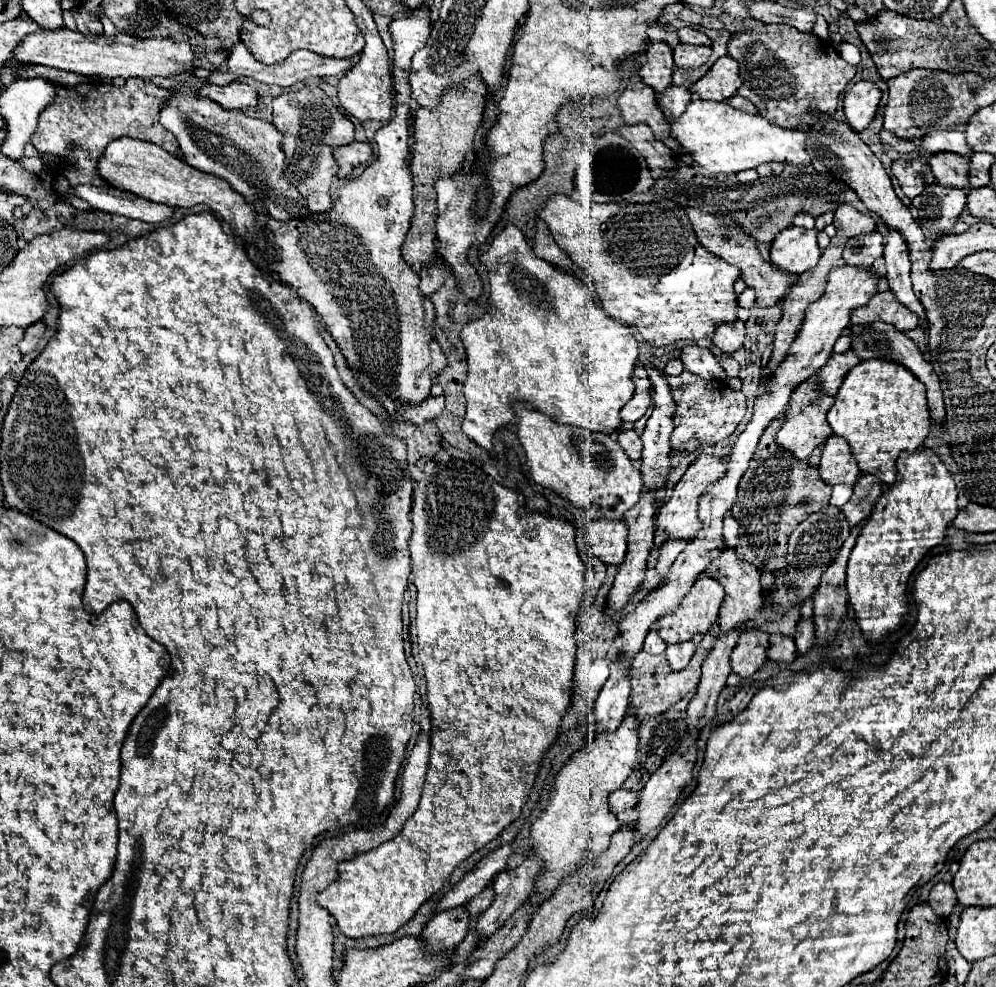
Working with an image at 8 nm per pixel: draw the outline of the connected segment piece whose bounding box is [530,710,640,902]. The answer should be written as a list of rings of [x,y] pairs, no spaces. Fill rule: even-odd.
[[[626,710],[624,720],[622,720],[622,724],[618,726],[616,732],[598,734],[594,744],[586,746],[582,752],[572,756],[568,760],[568,764],[560,770],[560,774],[554,782],[552,798],[546,804],[544,812],[538,816],[538,820],[532,824],[532,834],[530,834],[530,840],[532,840],[530,856],[540,856],[540,860],[544,860],[544,874],[538,876],[536,886],[534,886],[534,894],[540,894],[542,902],[552,896],[552,890],[558,888],[562,878],[570,876],[578,868],[578,864],[588,863],[596,856],[600,856],[604,852],[604,848],[608,848],[610,836],[620,828],[616,814],[608,806],[608,796],[610,796],[610,792],[622,788],[624,780],[634,770],[636,752],[638,752],[638,744],[640,744],[640,732],[638,730],[640,730],[640,722],[636,720],[636,714]]]

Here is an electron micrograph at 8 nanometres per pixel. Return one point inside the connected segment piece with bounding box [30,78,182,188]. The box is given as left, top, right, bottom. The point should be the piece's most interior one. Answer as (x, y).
(76, 128)

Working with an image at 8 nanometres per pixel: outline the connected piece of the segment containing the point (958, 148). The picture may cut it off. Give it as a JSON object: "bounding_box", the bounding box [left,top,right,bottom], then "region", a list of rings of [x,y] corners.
{"bounding_box":[918,130,972,156],"region":[[[932,130],[922,138],[918,156],[934,156],[940,152],[954,152],[960,156],[972,156],[972,148],[966,142],[966,134],[958,130]]]}

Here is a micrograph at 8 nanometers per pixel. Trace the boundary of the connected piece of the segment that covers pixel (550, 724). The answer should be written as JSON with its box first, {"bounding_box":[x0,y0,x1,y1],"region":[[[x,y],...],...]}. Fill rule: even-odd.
{"bounding_box":[318,460,586,938],"region":[[[450,460],[446,464],[428,462],[424,466],[424,478],[416,482],[412,524],[414,530],[410,536],[410,558],[412,558],[410,582],[416,586],[416,630],[418,630],[418,648],[420,648],[418,656],[422,660],[426,682],[428,682],[428,702],[432,714],[430,770],[426,774],[418,810],[404,824],[402,832],[394,840],[378,846],[376,850],[370,850],[350,862],[342,862],[338,866],[338,880],[332,882],[324,892],[320,892],[318,904],[336,918],[336,924],[346,938],[394,934],[416,914],[416,910],[428,898],[432,898],[438,890],[442,890],[442,886],[450,880],[452,872],[460,862],[464,862],[478,848],[484,848],[488,842],[492,842],[508,824],[512,824],[520,816],[522,804],[528,800],[530,790],[536,782],[540,762],[558,738],[558,728],[568,710],[570,694],[574,692],[576,663],[574,620],[586,590],[586,580],[584,580],[586,568],[576,550],[574,526],[558,518],[548,518],[540,512],[526,512],[524,504],[518,504],[518,494],[514,490],[500,486],[478,466],[464,460]]]}

